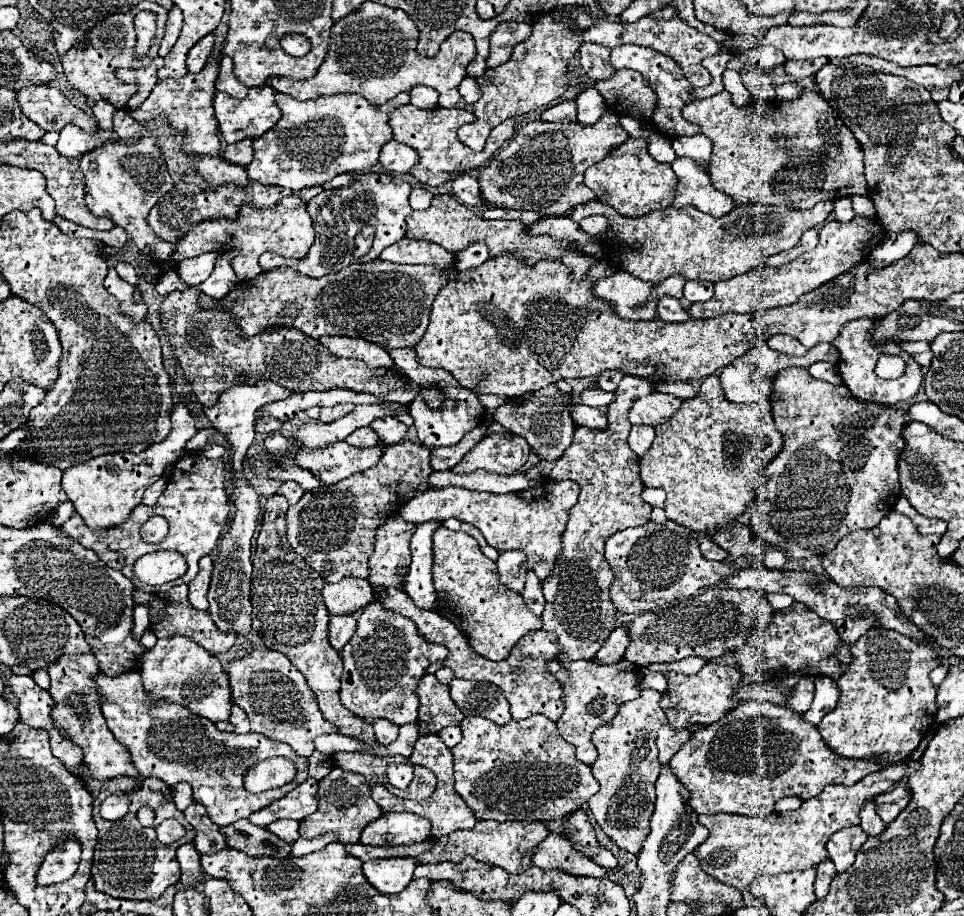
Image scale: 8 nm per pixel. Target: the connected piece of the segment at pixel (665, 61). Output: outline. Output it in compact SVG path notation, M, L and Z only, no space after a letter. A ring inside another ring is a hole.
M621 45L621 47L615 47L611 51L611 65L615 69L633 69L633 71L641 73L647 79L649 87L657 95L657 111L653 113L651 123L655 125L657 131L661 131L667 137L681 137L681 135L697 135L699 133L699 127L695 127L693 123L687 123L683 119L681 109L687 103L691 103L693 99L705 99L705 97L711 97L713 93L723 91L723 81L721 81L723 71L727 69L727 61L731 61L735 57L739 57L739 55L733 55L729 51L719 51L717 55L703 59L702 64L713 73L713 83L707 85L705 89L691 87L689 81L685 79L683 71L681 71L681 67L675 65L675 61L671 57L665 57L665 53L657 53L655 49L649 49L649 47L639 47L639 45Z

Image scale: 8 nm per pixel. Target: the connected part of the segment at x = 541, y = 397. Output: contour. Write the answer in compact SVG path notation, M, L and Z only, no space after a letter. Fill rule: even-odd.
M547 385L545 389L539 389L537 393L507 399L505 405L499 405L495 409L493 417L497 423L501 423L511 433L525 437L529 447L543 461L553 461L553 459L559 459L563 451L571 445L571 439L575 433L575 423L571 419L569 405L571 405L571 397L567 393L561 393L557 385Z

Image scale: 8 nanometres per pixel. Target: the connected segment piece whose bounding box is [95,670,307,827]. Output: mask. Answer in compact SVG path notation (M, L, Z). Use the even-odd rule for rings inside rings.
M137 670L129 672L121 677L107 677L105 673L95 677L107 727L115 739L129 749L133 767L139 769L141 777L157 777L169 787L177 785L179 781L187 781L193 787L193 799L207 809L213 823L225 827L243 817L249 817L253 811L259 811L277 797L283 797L307 779L307 759L295 755L289 745L261 737L259 733L219 731L215 723L205 717L197 717L183 705L173 705L171 701L153 701L141 685L140 673ZM187 745L195 747L195 751L187 753ZM271 757L285 757L295 763L297 773L293 781L265 793L249 793L243 787L245 773L255 763ZM213 761L215 765L211 765Z

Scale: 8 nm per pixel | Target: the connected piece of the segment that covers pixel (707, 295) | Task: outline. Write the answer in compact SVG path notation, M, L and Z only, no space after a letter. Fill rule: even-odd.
M687 281L683 289L683 297L691 303L697 301L709 301L713 297L713 285L711 283L701 283L701 281Z

